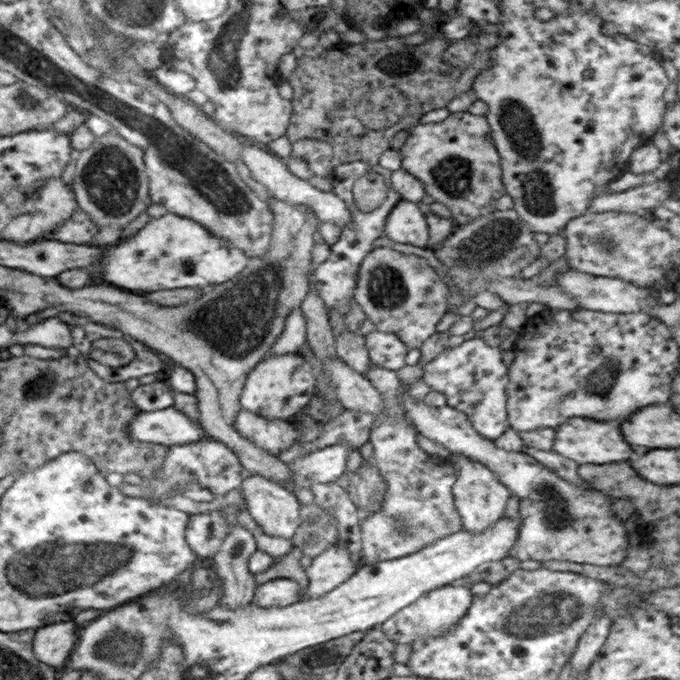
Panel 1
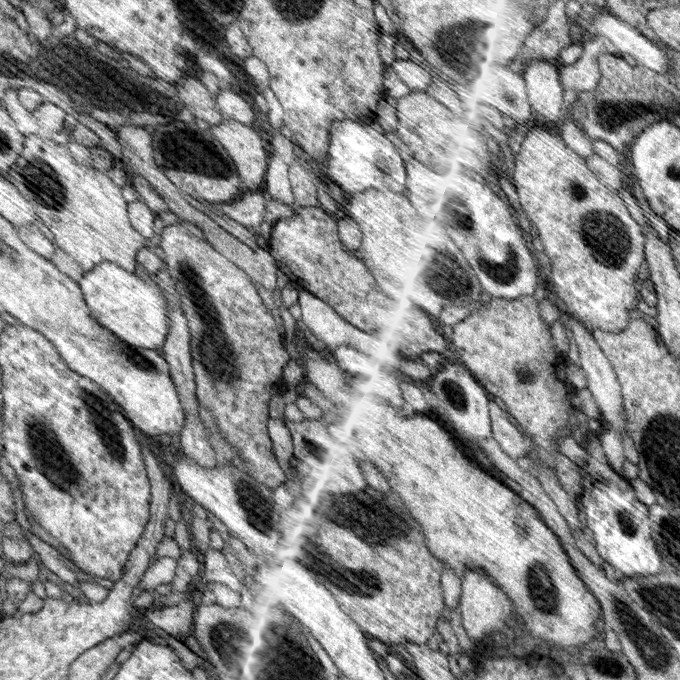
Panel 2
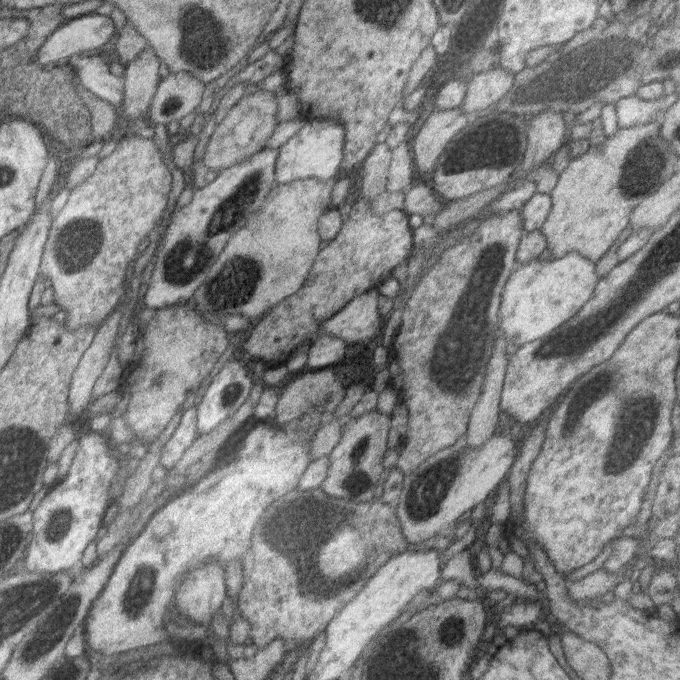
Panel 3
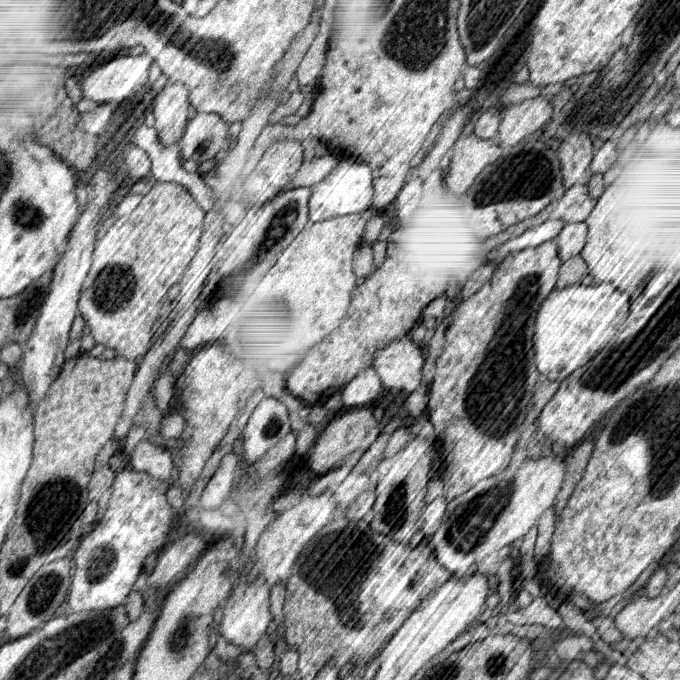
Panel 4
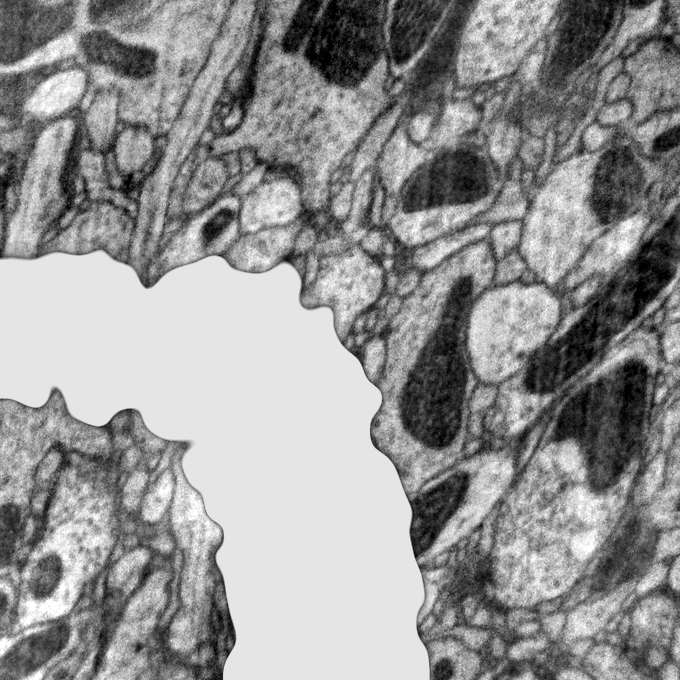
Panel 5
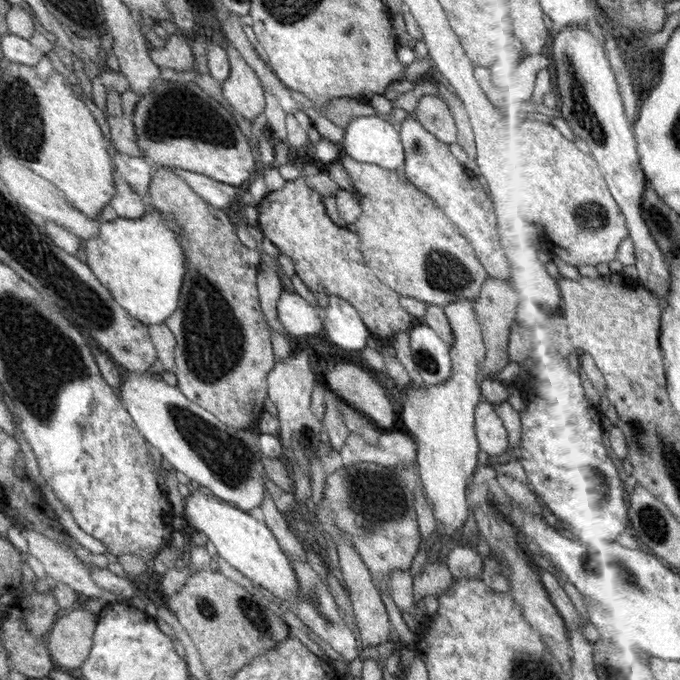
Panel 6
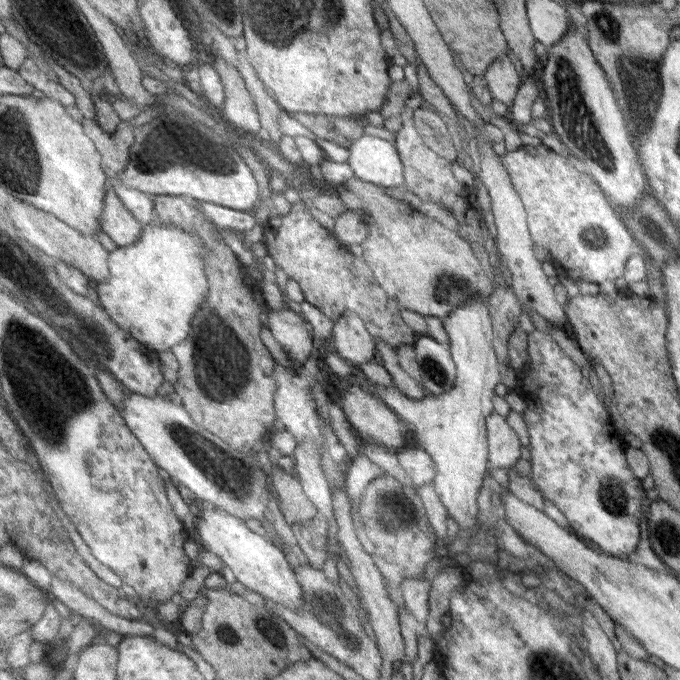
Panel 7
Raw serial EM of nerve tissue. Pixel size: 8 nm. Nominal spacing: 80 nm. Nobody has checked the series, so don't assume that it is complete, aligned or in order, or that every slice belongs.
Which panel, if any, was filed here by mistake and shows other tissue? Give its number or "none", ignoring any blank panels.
1

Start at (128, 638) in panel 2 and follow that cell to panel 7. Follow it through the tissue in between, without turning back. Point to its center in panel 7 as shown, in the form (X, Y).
(97, 672)

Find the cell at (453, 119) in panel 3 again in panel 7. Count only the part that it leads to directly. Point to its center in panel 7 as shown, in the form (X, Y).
(240, 109)

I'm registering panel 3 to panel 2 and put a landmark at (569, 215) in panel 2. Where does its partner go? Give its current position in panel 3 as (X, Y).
(112, 222)

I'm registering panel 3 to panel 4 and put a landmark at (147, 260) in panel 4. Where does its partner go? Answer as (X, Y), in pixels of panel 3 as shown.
(114, 217)

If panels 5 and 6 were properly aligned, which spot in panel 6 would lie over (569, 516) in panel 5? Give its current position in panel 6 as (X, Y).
(78, 455)

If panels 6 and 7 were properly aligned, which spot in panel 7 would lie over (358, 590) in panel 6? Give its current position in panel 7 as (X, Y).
(378, 608)

